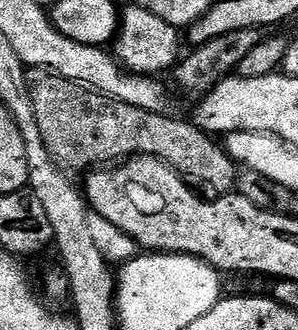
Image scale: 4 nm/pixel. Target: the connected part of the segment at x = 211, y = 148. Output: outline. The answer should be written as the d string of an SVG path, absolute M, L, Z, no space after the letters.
M33 68L28 76L39 132L43 132L43 144L47 144L47 152L59 169L89 172L102 164L117 164L146 154L163 160L176 174L198 187L217 190L213 192L221 196L234 193L239 173L237 163L229 157L224 145L206 134L196 121L184 122L181 118L168 118L165 112L123 104L52 72Z

